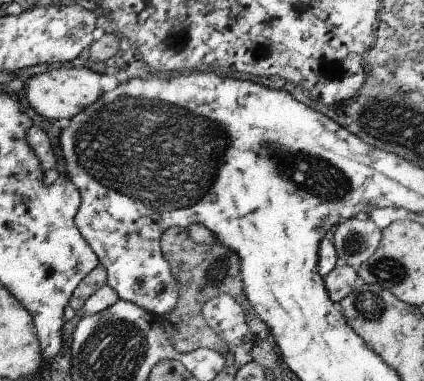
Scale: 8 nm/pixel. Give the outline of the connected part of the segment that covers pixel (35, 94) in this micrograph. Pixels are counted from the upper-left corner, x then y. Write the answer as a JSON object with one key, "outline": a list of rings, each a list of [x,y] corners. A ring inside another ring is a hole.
{"outline":[[[86,67],[54,68],[29,77],[20,94],[25,97],[24,100],[29,106],[44,118],[71,119],[102,96],[100,74]]]}

